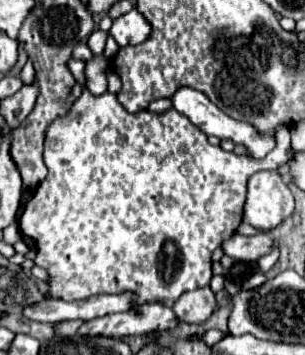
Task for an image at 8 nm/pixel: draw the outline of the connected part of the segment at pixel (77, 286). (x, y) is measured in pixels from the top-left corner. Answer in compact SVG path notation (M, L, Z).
M83 88L81 96L75 100L75 104L71 106L71 110L65 116L59 116L51 122L51 126L45 132L45 152L43 152L43 160L47 166L47 176L45 180L39 184L39 188L35 190L33 198L25 204L25 210L19 218L19 228L25 236L35 240L37 246L37 256L35 256L35 264L45 268L49 274L47 286L49 286L49 296L51 298L59 298L59 300L81 300L81 298L89 298L93 294L119 294L119 292L133 292L137 294L135 306L139 304L153 304L155 300L167 300L167 304L175 304L175 300L187 292L187 290L195 290L201 286L207 286L211 280L211 254L217 246L223 244L223 240L231 238L243 218L243 204L245 204L245 192L247 192L247 180L249 176L253 176L259 170L275 170L281 164L287 162L289 158L289 130L287 128L279 128L281 130L281 142L277 142L277 146L267 154L267 158L263 160L253 160L253 158L241 158L235 152L225 152L219 146L211 146L207 142L207 136L195 128L187 116L179 114L175 108L169 108L165 112L151 112L151 110L143 110L143 112L127 112L123 108L123 104L117 100L115 94L105 92L101 96L93 96L87 88Z

